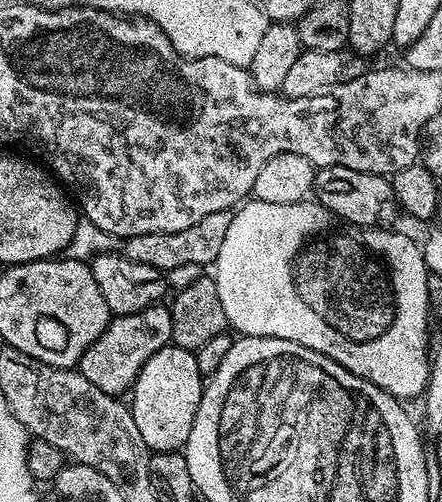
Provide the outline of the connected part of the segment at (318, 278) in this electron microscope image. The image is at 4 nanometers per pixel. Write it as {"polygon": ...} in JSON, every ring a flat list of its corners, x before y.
{"polygon":[[334,233,323,241,318,240,311,240,303,248,294,267,294,286,300,299,304,299,304,303,324,319,324,323,336,327,336,331,349,341,371,341,384,335,394,322,394,294,383,262,372,255,357,236,345,237,342,233]]}

